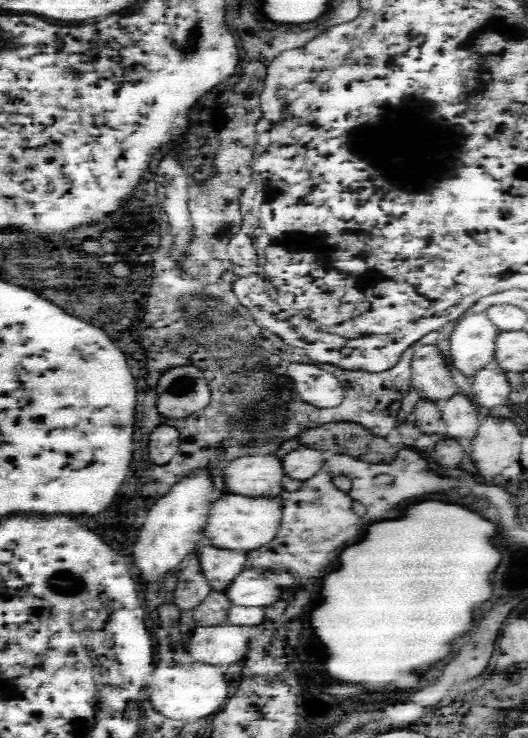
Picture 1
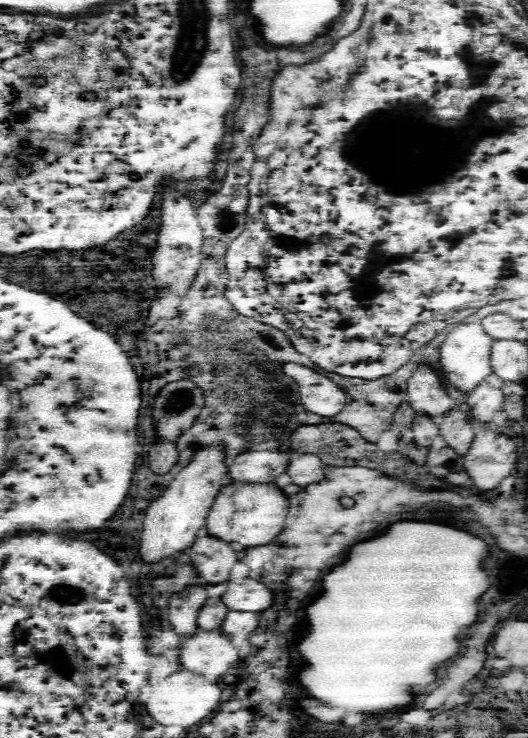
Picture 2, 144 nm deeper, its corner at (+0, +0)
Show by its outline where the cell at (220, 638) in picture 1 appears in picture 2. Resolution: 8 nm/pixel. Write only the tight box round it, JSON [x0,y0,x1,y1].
[182,630,238,678]

